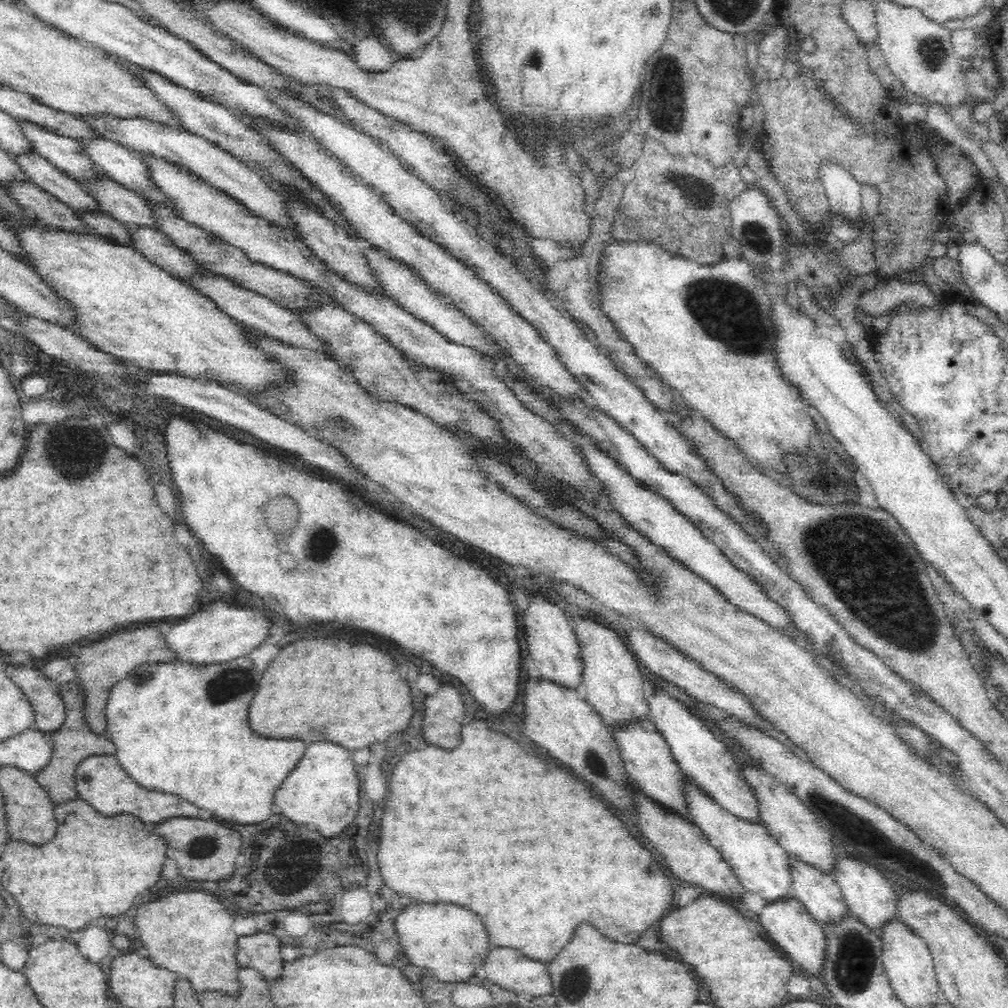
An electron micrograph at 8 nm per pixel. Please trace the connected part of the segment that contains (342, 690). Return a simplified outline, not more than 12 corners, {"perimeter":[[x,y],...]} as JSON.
{"perimeter":[[280,648],[247,704],[262,738],[368,748],[408,726],[392,658]]}

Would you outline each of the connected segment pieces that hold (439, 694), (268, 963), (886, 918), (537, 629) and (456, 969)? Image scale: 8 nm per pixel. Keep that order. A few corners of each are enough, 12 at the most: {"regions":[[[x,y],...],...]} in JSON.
{"regions":[[[452,686],[424,700],[422,738],[456,748],[464,705]],[[270,932],[240,936],[238,967],[281,976],[282,944]],[[840,858],[834,878],[851,916],[879,939],[900,921],[898,892],[864,861]],[[532,599],[524,637],[540,679],[567,691],[585,662],[561,608]],[[412,904],[394,934],[407,962],[471,981],[490,950],[478,916]]]}

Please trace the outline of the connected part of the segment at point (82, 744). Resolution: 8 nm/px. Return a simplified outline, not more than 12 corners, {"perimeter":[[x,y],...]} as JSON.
{"perimeter":[[74,680],[53,690],[62,722],[47,734],[50,758],[33,776],[59,805],[78,798],[80,760],[115,748],[83,726]]}

